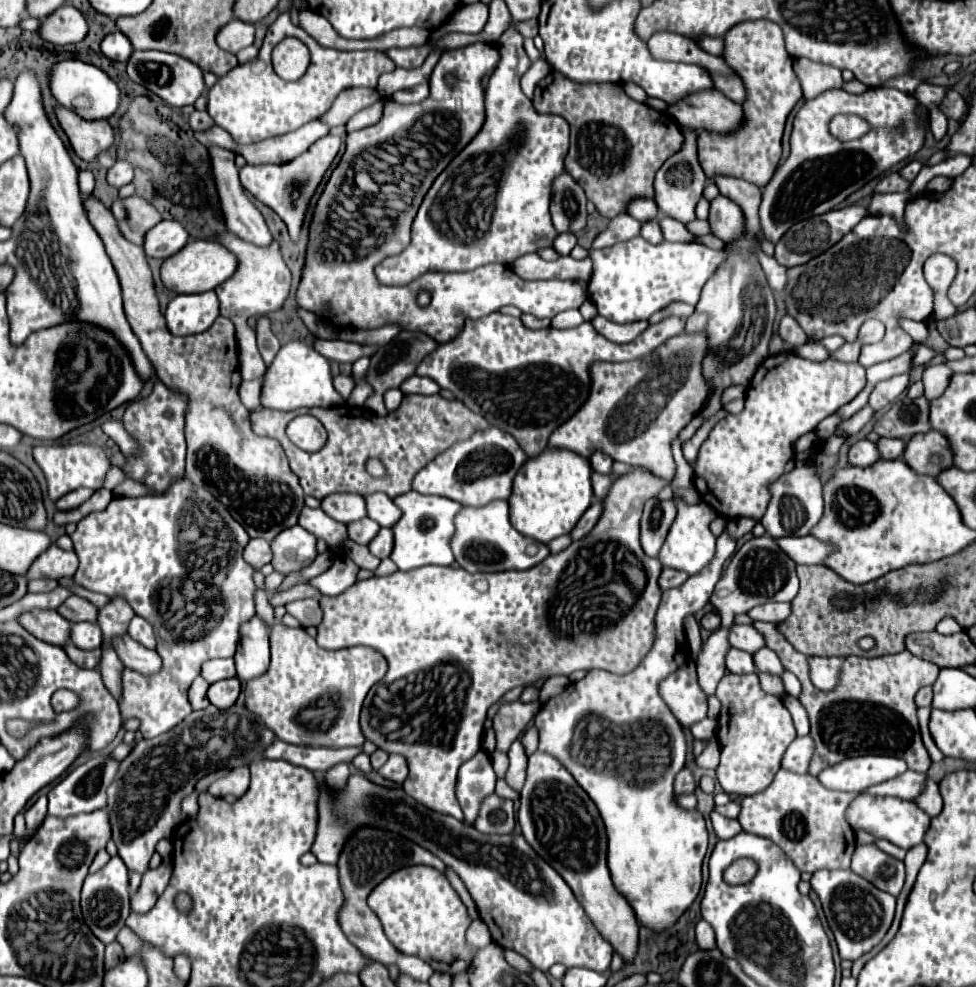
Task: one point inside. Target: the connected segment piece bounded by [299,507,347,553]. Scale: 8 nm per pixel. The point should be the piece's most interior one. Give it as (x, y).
(316, 521)

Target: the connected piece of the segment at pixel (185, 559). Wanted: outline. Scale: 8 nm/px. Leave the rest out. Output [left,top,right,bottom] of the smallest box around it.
[71,479,255,739]

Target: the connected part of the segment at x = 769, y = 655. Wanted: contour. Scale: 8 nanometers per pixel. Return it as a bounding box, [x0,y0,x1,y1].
[753,647,785,675]

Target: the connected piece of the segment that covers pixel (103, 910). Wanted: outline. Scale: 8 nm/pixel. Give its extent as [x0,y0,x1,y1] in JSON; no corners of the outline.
[81,855,129,945]

